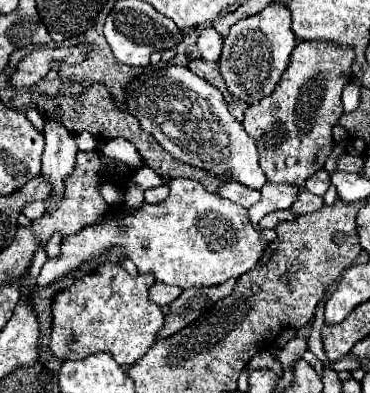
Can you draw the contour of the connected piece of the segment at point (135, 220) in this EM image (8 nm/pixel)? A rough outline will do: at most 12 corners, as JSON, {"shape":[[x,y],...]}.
{"shape":[[189,178],[69,234],[37,286],[121,246],[139,274],[193,288],[267,246],[247,208]]}

